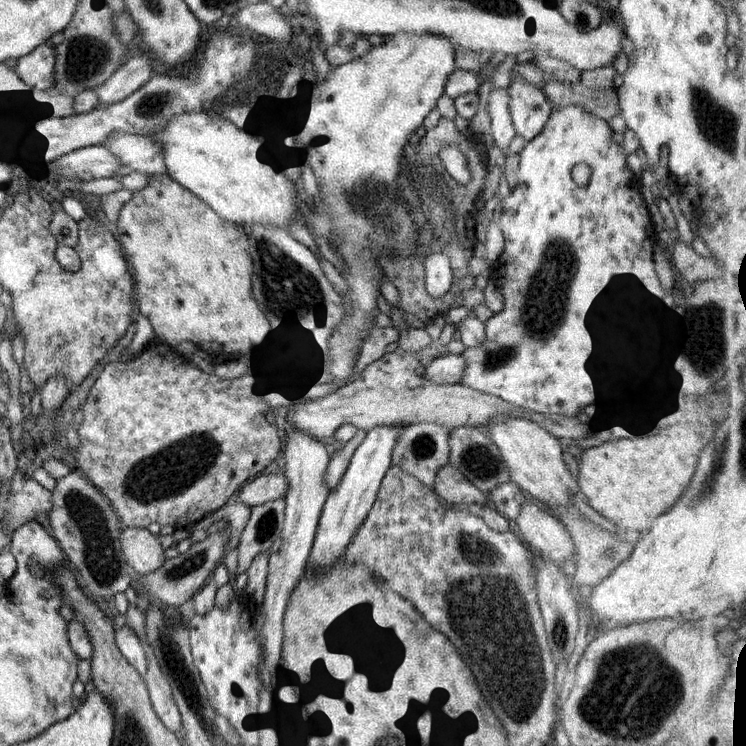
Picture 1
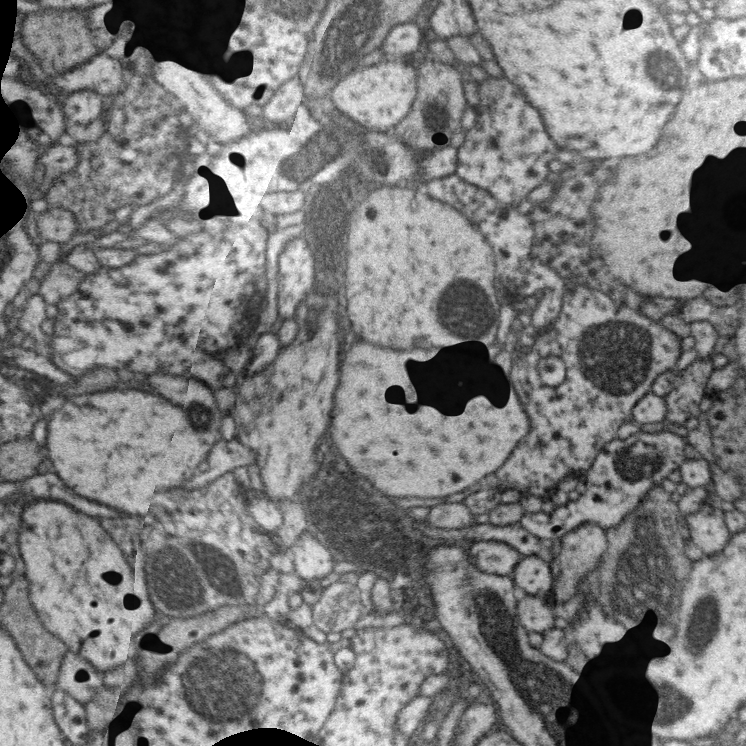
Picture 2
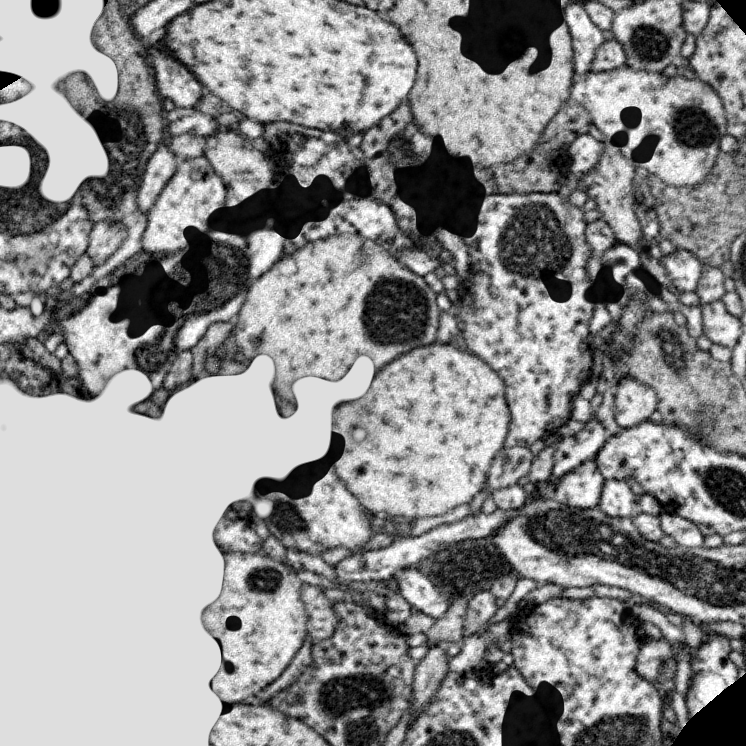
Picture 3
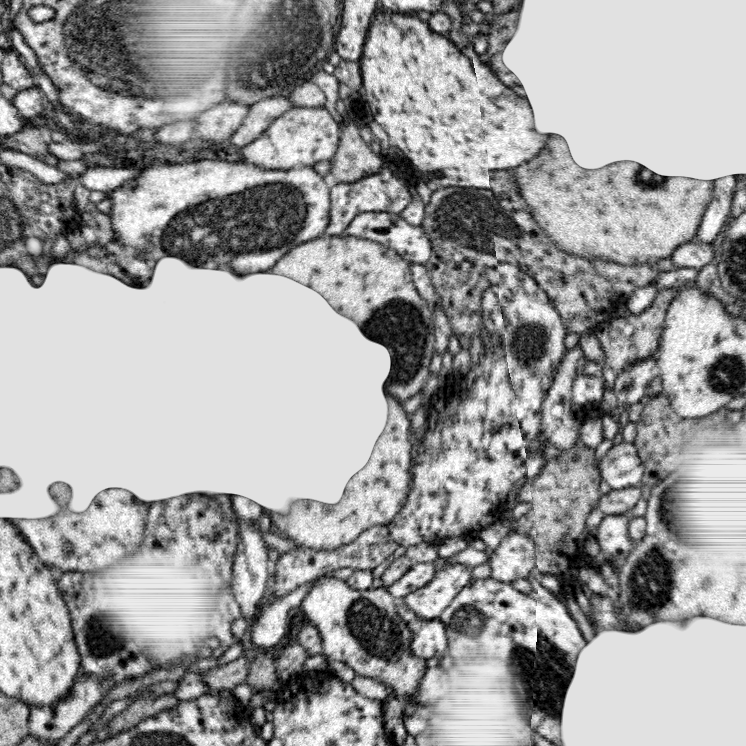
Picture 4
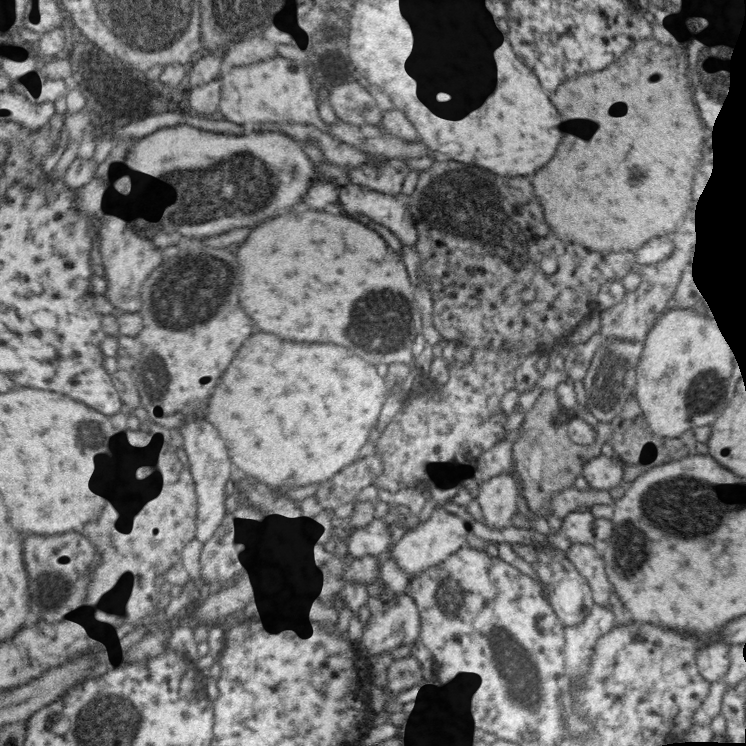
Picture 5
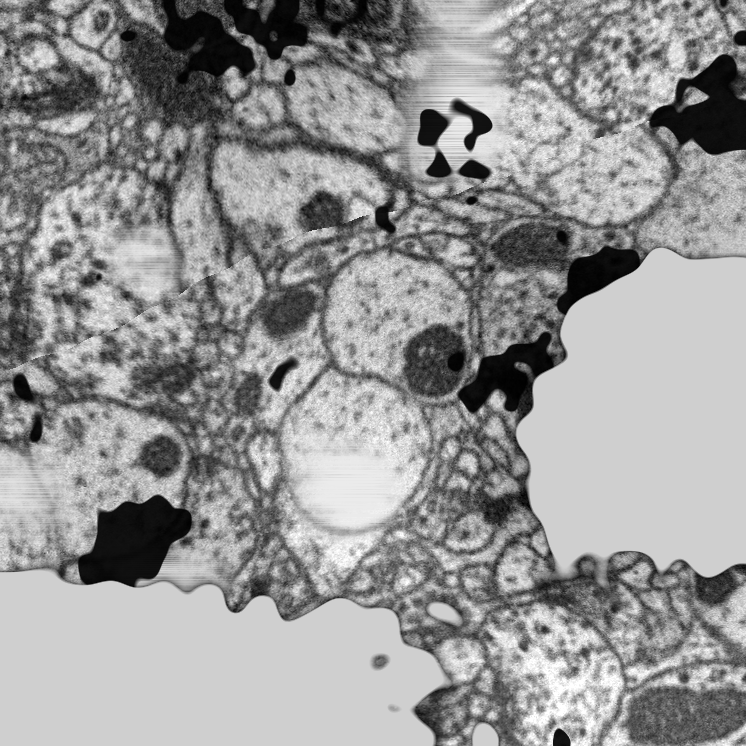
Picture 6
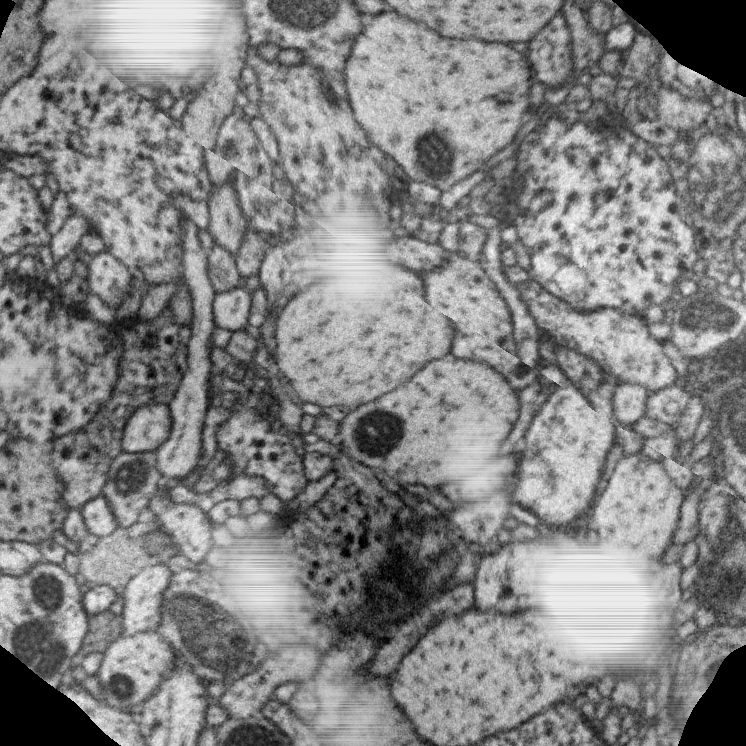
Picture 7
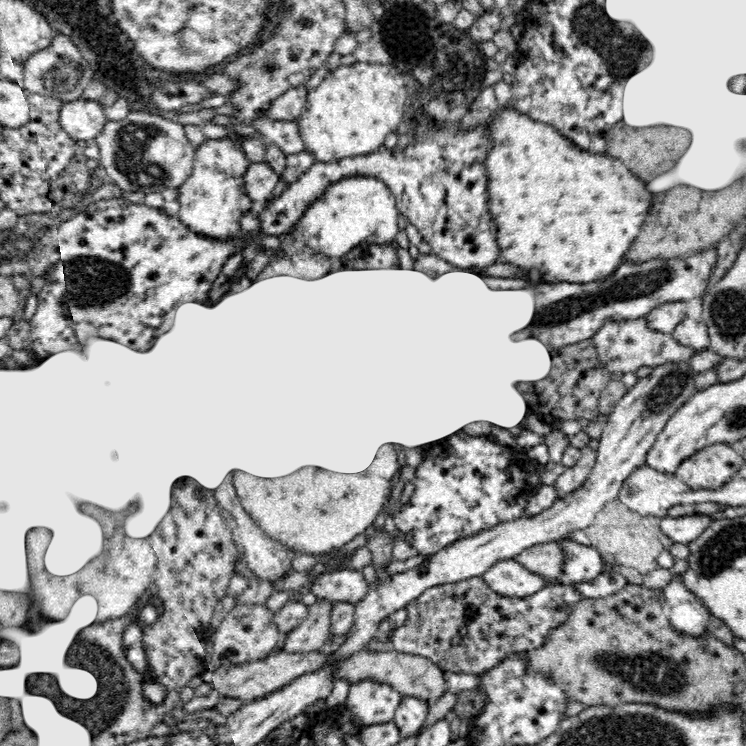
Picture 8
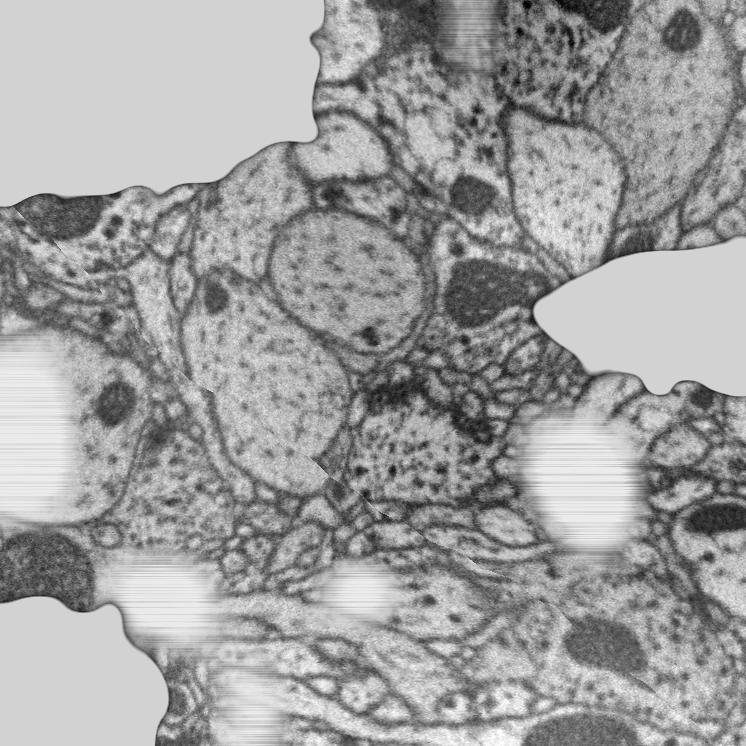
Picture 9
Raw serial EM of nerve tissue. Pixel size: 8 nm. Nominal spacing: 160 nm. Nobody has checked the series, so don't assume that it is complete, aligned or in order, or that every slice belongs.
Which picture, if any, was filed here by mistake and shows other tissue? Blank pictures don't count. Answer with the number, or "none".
1

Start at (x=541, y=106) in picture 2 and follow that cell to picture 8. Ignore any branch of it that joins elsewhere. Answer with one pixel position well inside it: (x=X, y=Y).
(x=579, y=214)

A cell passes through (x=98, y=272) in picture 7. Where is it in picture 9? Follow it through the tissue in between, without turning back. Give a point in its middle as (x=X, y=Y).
(x=360, y=694)

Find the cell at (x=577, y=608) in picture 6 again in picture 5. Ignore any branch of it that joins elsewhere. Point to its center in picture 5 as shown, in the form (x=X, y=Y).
(x=570, y=595)

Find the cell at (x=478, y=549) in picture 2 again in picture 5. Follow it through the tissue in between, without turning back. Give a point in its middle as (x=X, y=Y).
(x=447, y=531)

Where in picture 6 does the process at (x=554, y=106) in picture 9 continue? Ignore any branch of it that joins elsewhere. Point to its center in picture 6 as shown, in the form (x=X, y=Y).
(x=634, y=65)

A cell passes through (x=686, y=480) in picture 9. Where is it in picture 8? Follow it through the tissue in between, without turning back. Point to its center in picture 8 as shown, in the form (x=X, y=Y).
(x=683, y=531)

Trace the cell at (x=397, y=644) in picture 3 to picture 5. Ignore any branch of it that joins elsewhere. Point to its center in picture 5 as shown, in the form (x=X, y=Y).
(x=60, y=570)

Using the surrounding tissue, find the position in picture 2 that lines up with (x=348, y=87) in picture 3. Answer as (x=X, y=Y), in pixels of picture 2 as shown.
(x=600, y=114)

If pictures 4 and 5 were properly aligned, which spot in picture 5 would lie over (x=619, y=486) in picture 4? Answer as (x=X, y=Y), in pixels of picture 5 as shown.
(x=596, y=488)

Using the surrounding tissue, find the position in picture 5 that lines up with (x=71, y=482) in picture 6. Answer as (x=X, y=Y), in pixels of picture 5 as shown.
(x=11, y=457)

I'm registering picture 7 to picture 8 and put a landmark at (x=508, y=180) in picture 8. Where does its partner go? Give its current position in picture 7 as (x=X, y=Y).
(x=508, y=654)

